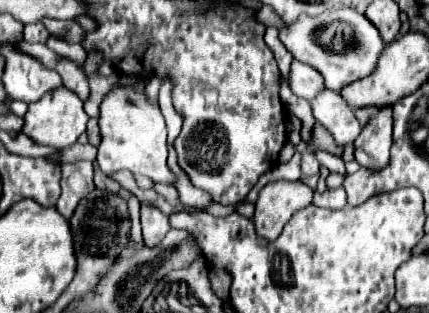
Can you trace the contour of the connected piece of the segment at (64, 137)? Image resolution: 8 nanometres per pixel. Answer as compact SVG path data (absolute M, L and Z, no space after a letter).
M56 88L54 92L48 92L46 96L42 96L42 100L30 104L26 116L24 116L26 124L22 128L24 134L28 134L34 142L38 144L50 144L58 150L72 146L80 134L86 132L86 122L88 122L88 114L84 114L84 104L82 100L68 88Z

